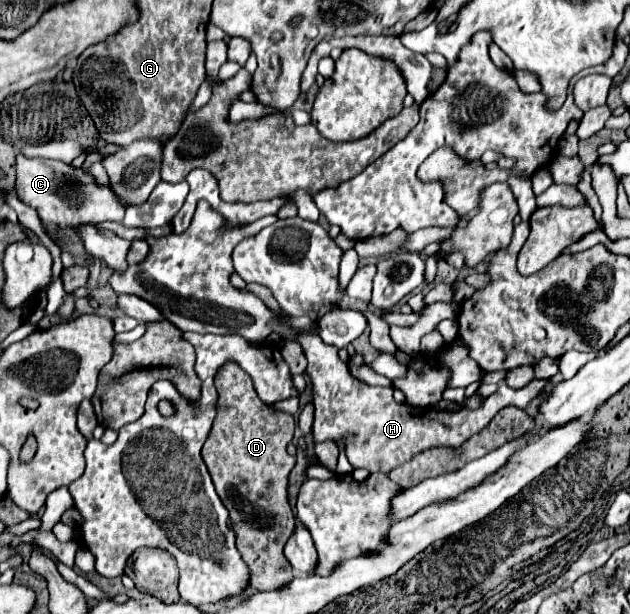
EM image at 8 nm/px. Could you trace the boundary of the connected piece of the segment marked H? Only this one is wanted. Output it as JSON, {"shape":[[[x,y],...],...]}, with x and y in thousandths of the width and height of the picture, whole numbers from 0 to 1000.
{"shape":[[[457,516],[457,523],[454,523],[454,533],[470,539],[467,555],[479,565],[479,572],[486,572],[486,585],[489,585],[486,614],[495,624],[495,660],[498,660],[498,699],[495,699],[495,708],[498,708],[502,721],[511,721],[511,718],[537,721],[537,715],[543,715],[543,712],[556,715],[556,718],[546,718],[543,735],[549,738],[549,744],[552,744],[552,751],[556,751],[556,757],[562,764],[575,761],[575,764],[584,764],[587,770],[616,770],[616,767],[629,764],[632,757],[651,751],[667,735],[676,735],[676,731],[686,731],[686,728],[702,728],[702,725],[730,728],[740,715],[746,715],[749,708],[765,702],[794,666],[800,666],[806,660],[832,666],[848,647],[857,643],[857,637],[867,627],[867,621],[860,621],[860,617],[848,617],[848,621],[841,621],[835,630],[829,630],[822,637],[810,634],[806,627],[794,627],[756,666],[737,663],[730,669],[692,669],[692,666],[660,666],[660,663],[651,663],[651,660],[632,660],[625,653],[625,647],[622,647],[619,630],[587,630],[587,627],[568,621],[565,614],[559,614],[552,598],[549,598],[549,591],[540,588],[537,568],[527,565],[527,562],[511,559],[505,542],[495,536],[495,529],[498,526],[489,516]]]}

